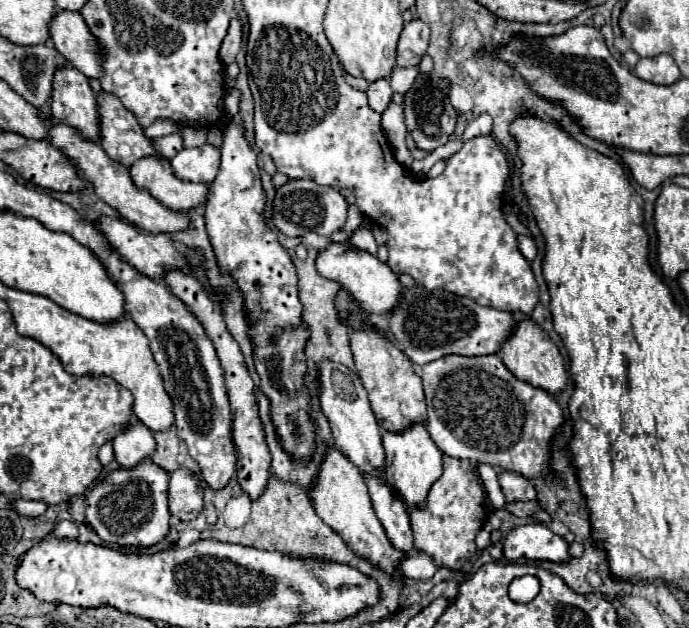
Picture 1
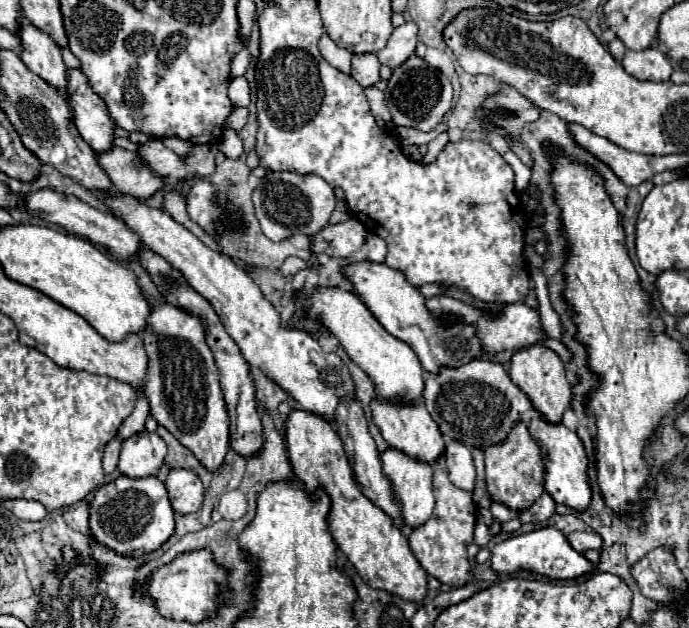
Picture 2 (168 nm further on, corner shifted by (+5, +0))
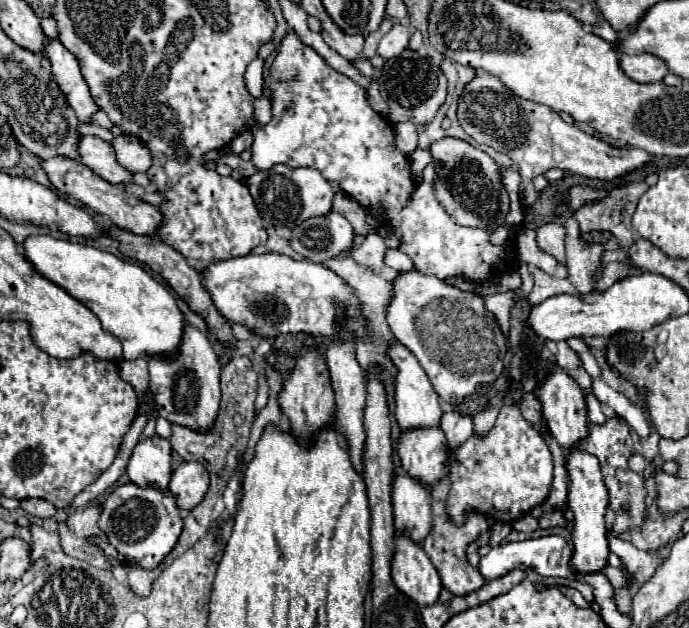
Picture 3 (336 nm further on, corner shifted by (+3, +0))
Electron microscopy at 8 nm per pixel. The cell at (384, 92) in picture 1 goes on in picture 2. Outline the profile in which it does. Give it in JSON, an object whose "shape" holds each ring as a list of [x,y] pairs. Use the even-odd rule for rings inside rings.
{"shape":[[[352,54],[352,72],[350,76],[360,86],[374,86],[380,80],[380,62],[376,54]]]}

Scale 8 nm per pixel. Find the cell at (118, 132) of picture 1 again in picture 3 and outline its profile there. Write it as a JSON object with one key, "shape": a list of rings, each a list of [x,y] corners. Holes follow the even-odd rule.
{"shape":[[[48,40],[46,42],[46,56],[52,62],[54,78],[60,86],[60,90],[66,94],[68,104],[74,108],[80,122],[90,122],[92,116],[98,112],[98,106],[94,98],[90,96],[90,90],[82,78],[78,60],[58,42]]]}

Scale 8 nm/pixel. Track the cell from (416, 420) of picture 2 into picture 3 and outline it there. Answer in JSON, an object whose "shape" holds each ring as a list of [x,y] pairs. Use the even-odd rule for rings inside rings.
{"shape":[[[412,428],[404,430],[396,448],[402,468],[412,478],[432,484],[442,474],[448,474],[448,444],[442,428]]]}

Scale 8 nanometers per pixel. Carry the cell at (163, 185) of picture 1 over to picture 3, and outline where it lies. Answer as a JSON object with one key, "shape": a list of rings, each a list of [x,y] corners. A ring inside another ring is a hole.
{"shape":[[[82,136],[82,142],[78,144],[80,160],[94,170],[100,178],[112,182],[112,184],[132,184],[134,174],[126,168],[122,168],[116,160],[116,150],[112,144],[96,138],[96,136]]]}

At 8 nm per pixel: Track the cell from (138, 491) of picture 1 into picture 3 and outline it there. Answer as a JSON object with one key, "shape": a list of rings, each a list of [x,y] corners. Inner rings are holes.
{"shape":[[[126,482],[116,486],[106,498],[102,514],[98,518],[98,526],[128,564],[140,568],[156,568],[174,548],[182,532],[182,518],[174,498],[166,492],[152,486],[142,488],[132,482]]]}

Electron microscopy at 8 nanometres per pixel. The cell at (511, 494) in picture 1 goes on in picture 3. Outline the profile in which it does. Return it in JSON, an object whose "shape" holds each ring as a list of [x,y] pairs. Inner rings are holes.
{"shape":[[[506,404],[500,408],[498,420],[486,438],[472,436],[452,454],[452,486],[446,510],[456,524],[464,522],[468,510],[478,510],[498,522],[512,524],[546,500],[552,488],[552,468],[552,454],[542,436],[522,418],[518,406]]]}

